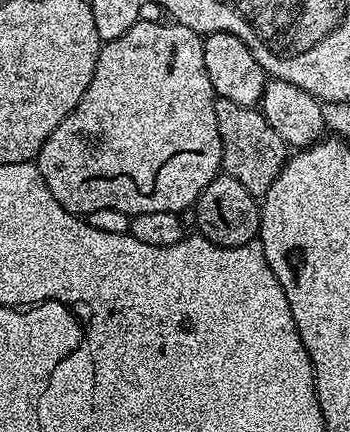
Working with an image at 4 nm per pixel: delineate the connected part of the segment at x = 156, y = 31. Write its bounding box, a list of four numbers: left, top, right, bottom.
[35,18,222,218]

